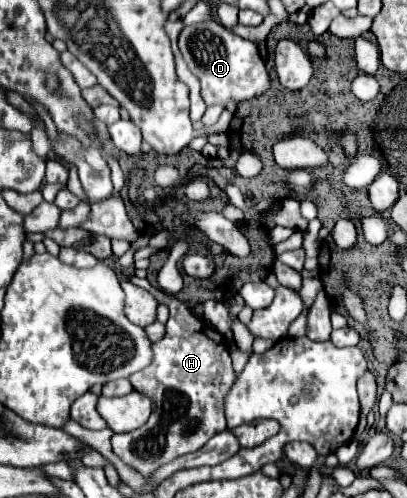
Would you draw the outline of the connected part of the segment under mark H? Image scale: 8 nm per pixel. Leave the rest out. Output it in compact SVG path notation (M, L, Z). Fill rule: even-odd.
M133 275L129 281L147 289L159 303L169 307L167 335L153 343L151 365L129 377L133 389L151 397L153 413L143 427L111 437L113 453L147 477L163 463L201 449L213 435L227 429L223 397L235 381L235 371L231 367L229 345L217 329L211 329L211 325L197 317L191 307L153 287L147 279Z

